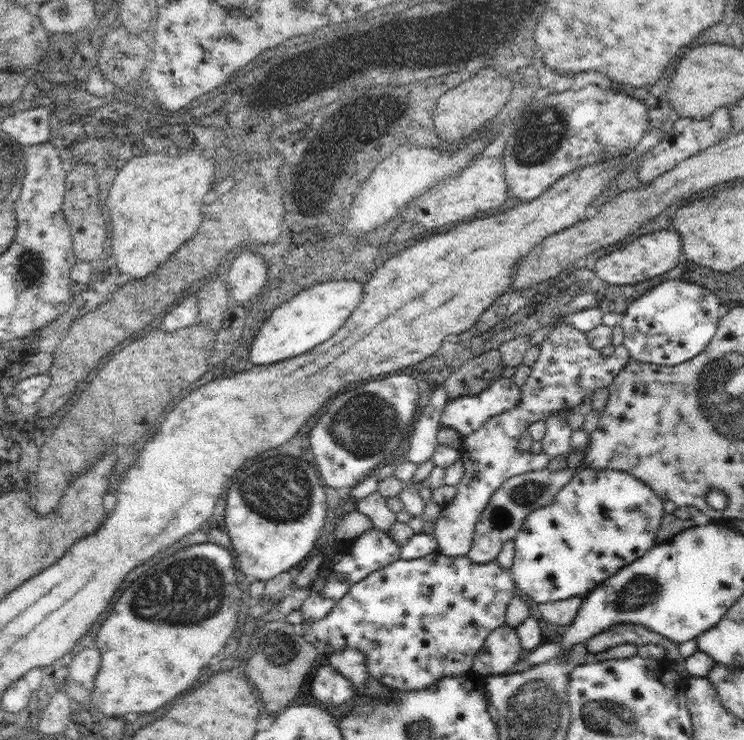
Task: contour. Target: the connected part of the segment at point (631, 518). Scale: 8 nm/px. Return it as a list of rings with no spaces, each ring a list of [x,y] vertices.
[[[580,467],[549,505],[528,514],[514,537],[515,554],[510,570],[516,586],[538,604],[588,596],[602,580],[614,576],[624,565],[632,564],[658,544],[656,533],[665,514],[663,502],[648,484],[634,475],[622,470]]]

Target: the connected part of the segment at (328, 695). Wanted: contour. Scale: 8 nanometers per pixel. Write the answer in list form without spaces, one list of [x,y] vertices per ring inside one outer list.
[[[319,666],[316,670],[310,691],[314,699],[322,702],[322,706],[340,706],[350,699],[357,700],[357,689],[348,678],[344,678],[332,666]]]

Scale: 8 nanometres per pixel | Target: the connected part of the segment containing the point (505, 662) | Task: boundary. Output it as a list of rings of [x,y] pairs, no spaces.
[[[504,624],[486,638],[485,645],[474,658],[472,671],[484,677],[512,672],[511,669],[519,661],[522,650],[523,646],[518,639],[515,628],[508,627]]]

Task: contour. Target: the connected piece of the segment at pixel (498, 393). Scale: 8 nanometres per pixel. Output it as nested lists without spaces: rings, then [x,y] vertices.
[[[500,377],[480,394],[449,399],[441,416],[442,427],[454,428],[462,437],[468,436],[490,417],[512,409],[521,394],[520,386],[512,378]]]

